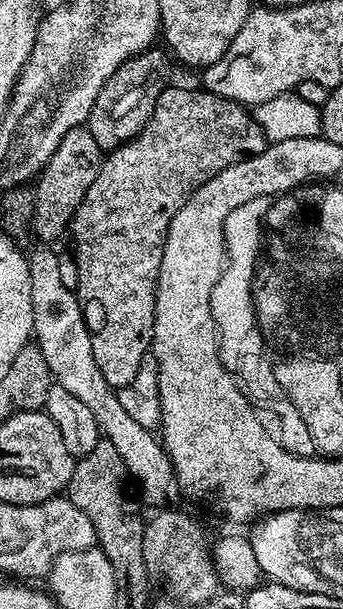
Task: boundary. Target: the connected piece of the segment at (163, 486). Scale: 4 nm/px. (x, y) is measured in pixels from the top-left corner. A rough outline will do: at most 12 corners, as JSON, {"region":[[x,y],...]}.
{"region":[[50,245],[29,252],[33,336],[146,505],[176,493],[160,439],[128,417]]}

